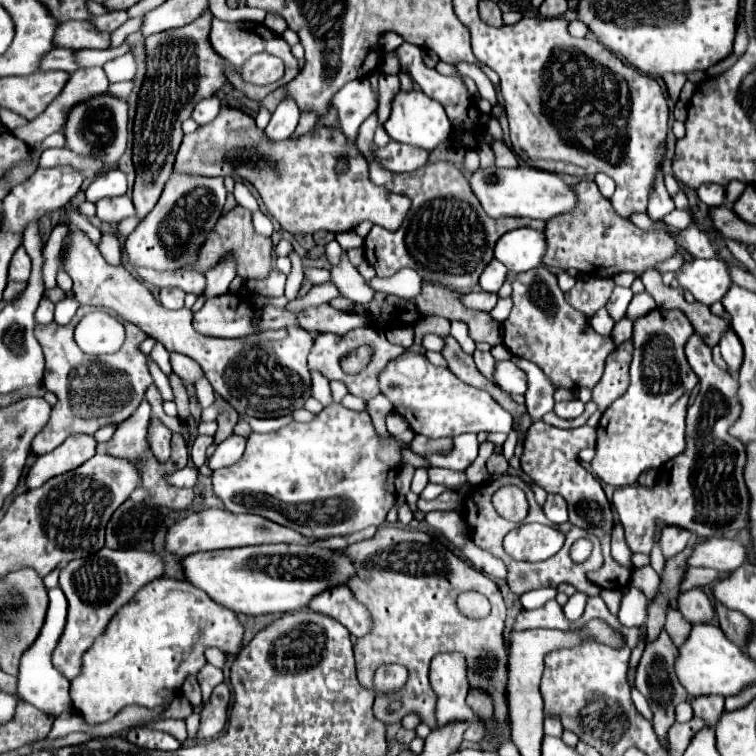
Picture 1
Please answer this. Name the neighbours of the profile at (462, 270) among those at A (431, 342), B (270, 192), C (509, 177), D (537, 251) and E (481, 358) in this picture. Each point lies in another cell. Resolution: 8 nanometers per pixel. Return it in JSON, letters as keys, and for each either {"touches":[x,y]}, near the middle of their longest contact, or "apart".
{"A":"apart","B":{"touches":[393,192]},"C":{"touches":[499,217]},"D":{"touches":[509,231]},"E":"apart"}

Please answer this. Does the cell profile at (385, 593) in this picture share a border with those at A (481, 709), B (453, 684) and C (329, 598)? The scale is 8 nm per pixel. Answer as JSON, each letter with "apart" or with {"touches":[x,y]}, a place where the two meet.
{"A":{"touches":[491,698]},"B":{"touches":[430,682]},"C":{"touches":[364,607]}}

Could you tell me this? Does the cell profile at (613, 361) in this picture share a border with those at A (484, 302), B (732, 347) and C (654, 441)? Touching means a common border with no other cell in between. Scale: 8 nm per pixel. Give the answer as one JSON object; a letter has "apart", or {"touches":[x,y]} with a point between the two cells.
{"A":"apart","B":"apart","C":{"touches":[629,378]}}

